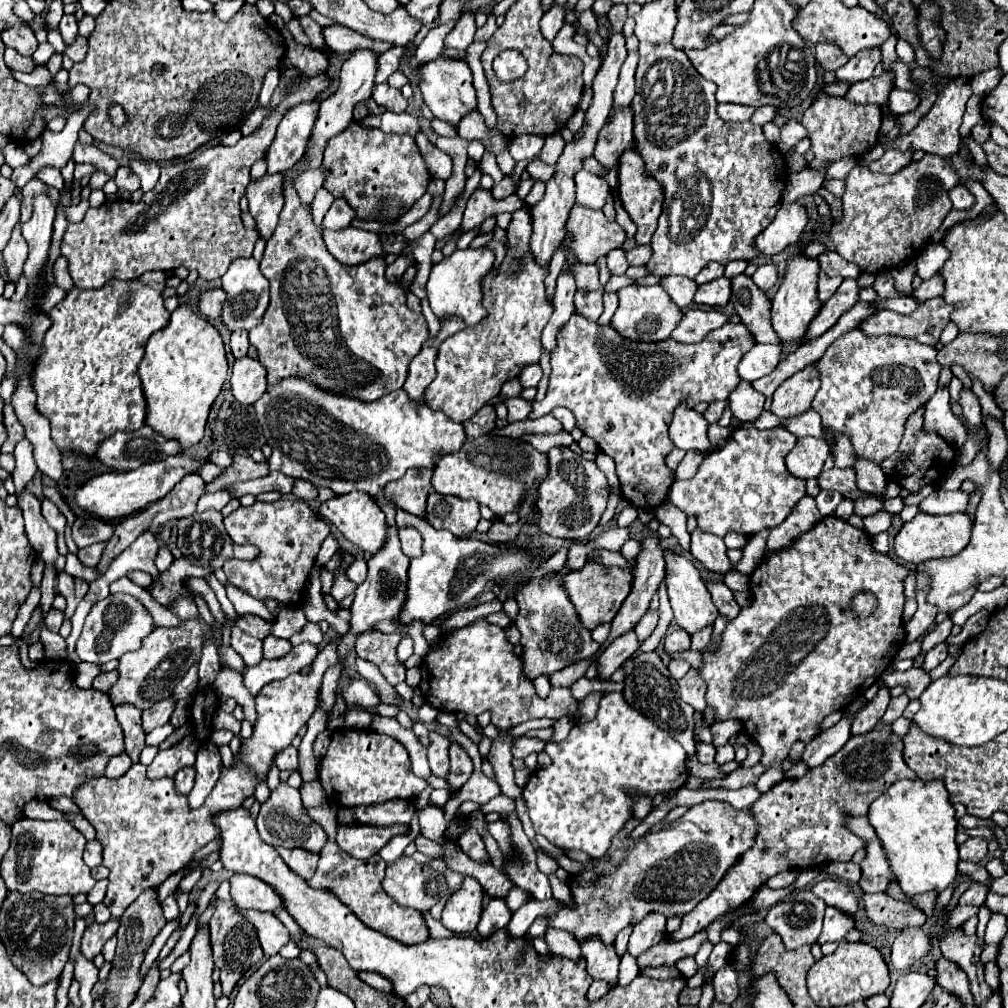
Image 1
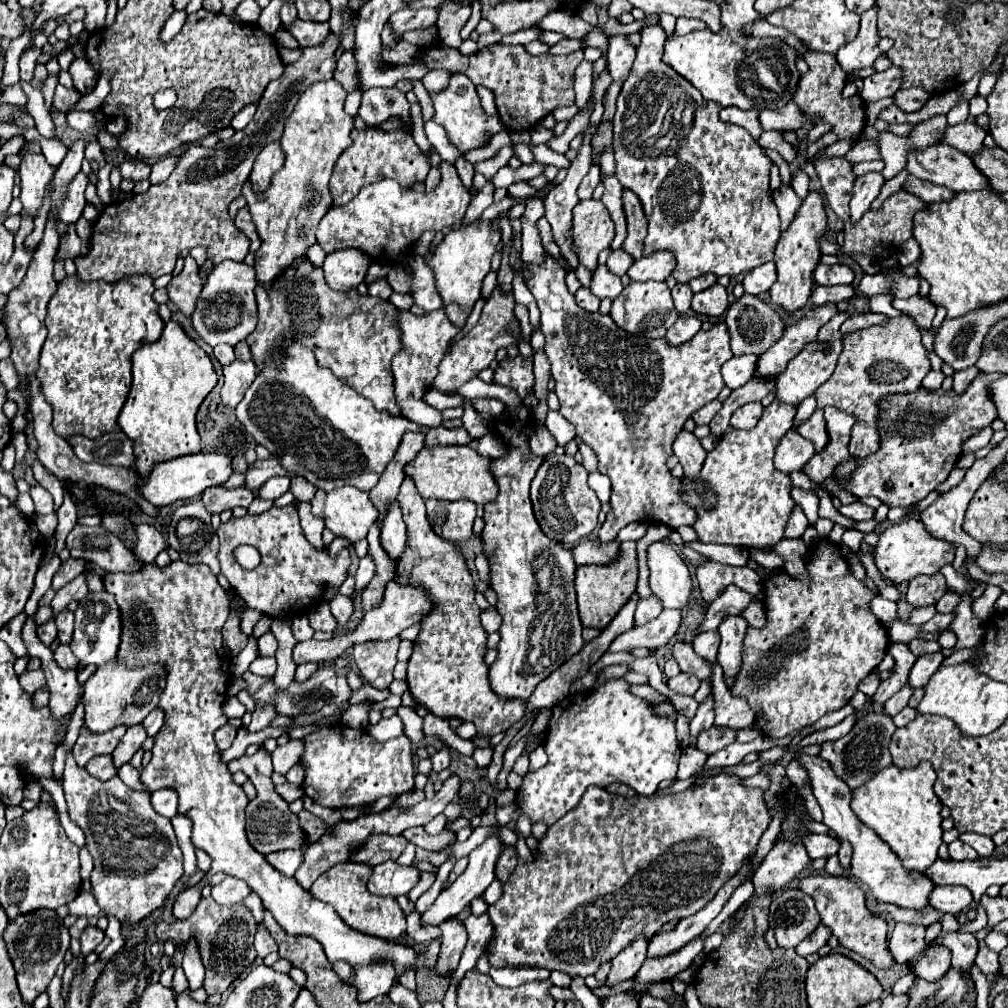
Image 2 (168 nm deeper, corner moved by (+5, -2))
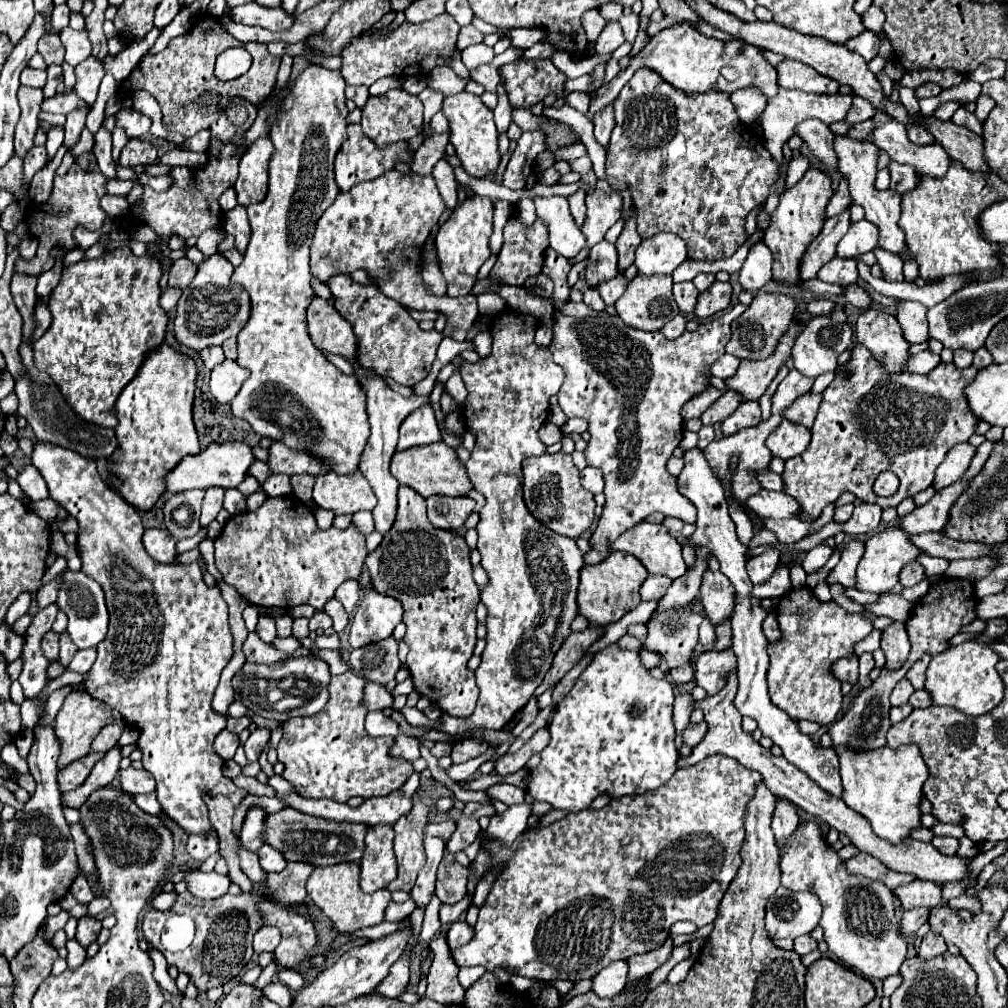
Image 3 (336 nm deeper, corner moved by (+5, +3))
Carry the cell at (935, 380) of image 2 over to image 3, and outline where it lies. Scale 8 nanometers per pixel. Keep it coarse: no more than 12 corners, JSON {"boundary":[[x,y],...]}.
{"boundary":[[923,351],[911,357],[907,371],[927,375],[941,363],[941,357]]}

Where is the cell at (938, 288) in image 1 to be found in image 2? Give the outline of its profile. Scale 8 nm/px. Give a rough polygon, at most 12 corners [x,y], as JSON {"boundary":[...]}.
{"boundary":[[923,296],[893,300],[895,310],[933,330],[935,304]]}

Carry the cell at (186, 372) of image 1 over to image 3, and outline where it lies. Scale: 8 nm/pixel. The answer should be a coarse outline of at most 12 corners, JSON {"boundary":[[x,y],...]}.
{"boundary":[[163,343],[115,403],[121,497],[151,509],[199,453],[195,361]]}

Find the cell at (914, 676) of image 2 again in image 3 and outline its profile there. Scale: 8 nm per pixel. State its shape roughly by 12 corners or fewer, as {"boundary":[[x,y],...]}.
{"boundary":[[923,655],[909,671],[907,679],[915,689],[923,689],[931,655]]}

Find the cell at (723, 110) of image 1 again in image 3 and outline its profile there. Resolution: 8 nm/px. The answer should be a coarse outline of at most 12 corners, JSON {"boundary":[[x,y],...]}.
{"boundary":[[759,91],[731,95],[741,123],[753,125],[767,105]]}

